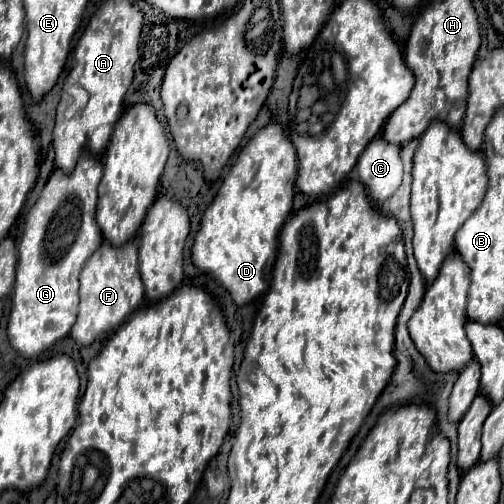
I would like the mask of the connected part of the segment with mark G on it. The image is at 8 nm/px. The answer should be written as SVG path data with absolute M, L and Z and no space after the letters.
M83 149L71 173L65 175L61 169L51 173L39 199L27 213L23 235L19 239L17 277L7 323L9 343L23 357L35 357L49 349L57 339L67 337L77 319L81 267L103 243L95 219L101 175L101 159Z

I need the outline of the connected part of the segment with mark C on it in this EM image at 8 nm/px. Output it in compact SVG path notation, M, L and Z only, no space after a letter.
M375 137L357 161L359 179L375 203L389 199L401 185L403 163L399 151L401 147L389 145L381 137Z

